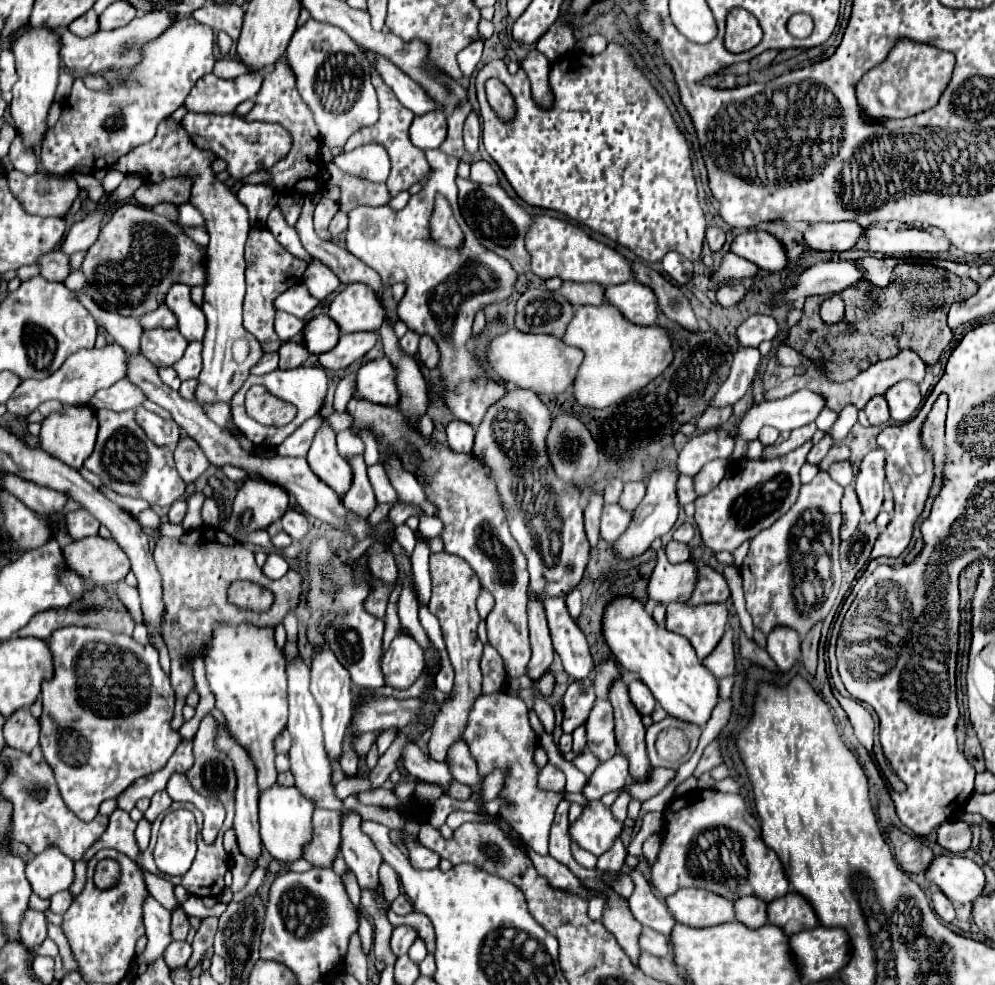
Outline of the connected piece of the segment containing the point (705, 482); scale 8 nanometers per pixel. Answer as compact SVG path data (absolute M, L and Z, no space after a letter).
M724 458L708 462L708 464L694 476L694 490L696 490L696 494L698 494L698 496L708 494L708 492L724 478L724 472L726 472L728 464L730 464L730 460L724 460Z

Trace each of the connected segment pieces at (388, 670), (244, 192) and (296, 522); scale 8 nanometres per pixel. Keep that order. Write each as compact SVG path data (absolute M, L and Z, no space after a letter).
M398 634L382 658L386 686L410 688L424 670L424 650L410 634Z
M244 184L238 190L238 200L246 206L246 210L250 214L250 226L260 228L266 224L268 212L276 206L278 194L270 192L262 184Z
M288 508L288 512L280 518L280 522L282 522L284 532L286 532L292 540L302 540L302 538L306 536L308 520L306 520L306 516L304 516L302 512Z

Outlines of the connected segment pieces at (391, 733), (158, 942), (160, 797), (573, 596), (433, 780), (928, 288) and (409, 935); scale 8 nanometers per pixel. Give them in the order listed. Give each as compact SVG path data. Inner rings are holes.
M388 728L388 730L378 738L378 742L376 742L376 744L378 744L378 752L380 752L380 754L384 754L384 752L388 750L388 746L390 746L390 744L392 744L392 740L396 738L396 734L398 734L398 730L396 730L396 728Z
M146 896L142 904L144 912L144 926L148 936L148 946L144 954L138 958L144 964L152 964L164 952L164 948L172 942L170 938L170 910L166 910L154 896Z
M166 790L156 792L156 796L152 796L152 800L150 800L150 808L144 812L144 820L154 822L160 812L164 812L164 810L170 808L170 804L172 804L172 800L170 800L170 796L166 794Z
M574 588L574 590L566 596L566 606L570 608L570 616L572 616L574 620L578 620L580 610L582 610L582 596L580 596L580 590L578 590L578 588Z
M410 742L410 744L404 748L402 760L404 760L406 770L408 770L414 778L424 780L424 782L430 782L430 784L436 784L436 786L440 786L444 792L448 790L448 784L452 784L452 780L454 780L448 764L440 764L440 762L432 760L432 758L430 758L428 754L424 754L414 742Z
M906 262L896 266L892 282L886 288L860 282L840 292L846 306L846 320L842 324L822 322L820 304L826 300L826 296L808 296L802 308L802 320L788 330L786 344L812 360L818 356L828 356L828 376L840 382L854 378L878 360L896 356L904 348L914 350L930 366L940 360L940 354L954 338L946 322L948 308L954 302L974 296L976 292L978 284L972 278L960 278L934 264ZM848 324L856 326L854 334L846 332Z
M410 926L394 928L394 932L392 932L392 940L390 940L390 944L392 944L392 952L394 952L396 956L404 956L404 954L408 952L408 948L412 946L412 942L417 938L418 934L416 934L416 930L410 928Z

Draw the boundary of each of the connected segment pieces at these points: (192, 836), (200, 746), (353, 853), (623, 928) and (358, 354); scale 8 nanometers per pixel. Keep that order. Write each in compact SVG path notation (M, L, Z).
M176 810L162 820L154 848L156 866L164 874L184 874L196 854L196 820L190 810Z
M212 714L204 716L200 722L200 730L194 736L194 764L192 768L186 772L186 778L190 780L192 788L202 794L202 796L218 796L226 808L226 822L220 830L220 834L224 834L228 828L232 828L232 820L234 820L234 790L236 790L236 776L234 776L234 768L232 762L214 748L214 732L216 732L216 722L212 718Z
M348 812L342 820L342 856L348 868L356 874L360 888L378 886L378 868L382 856L372 840L360 830L362 818L356 812Z
M610 890L610 902L604 908L602 924L614 934L614 938L618 940L626 956L632 960L632 964L638 966L638 956L640 956L638 938L640 938L642 924L632 916L628 904L622 902L614 890Z
M354 332L354 334L344 334L340 336L340 342L336 348L324 352L318 356L318 362L326 370L340 370L350 366L352 362L360 360L374 344L378 342L380 334L378 332Z

